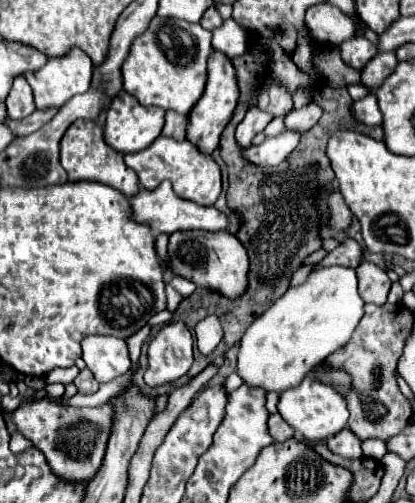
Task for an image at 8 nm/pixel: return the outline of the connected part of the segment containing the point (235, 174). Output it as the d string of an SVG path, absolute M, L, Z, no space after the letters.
M252 45L250 51L246 51L244 55L232 59L232 65L234 65L236 75L238 75L238 85L240 85L240 101L238 101L238 107L236 107L236 113L232 117L230 125L224 129L222 139L220 139L220 157L228 165L228 183L230 183L230 187L228 187L228 207L236 209L244 219L244 225L238 233L238 239L244 243L246 251L250 253L250 273L248 273L250 285L248 285L248 291L238 299L226 299L220 293L214 293L214 291L208 291L208 289L196 289L190 297L184 297L180 301L178 309L174 311L174 319L184 321L188 325L188 329L194 331L194 325L200 319L204 319L208 315L216 315L222 323L224 339L220 341L214 355L210 355L210 357L202 355L194 347L194 365L192 365L192 369L186 377L176 381L174 387L180 387L180 383L190 381L214 357L224 355L226 349L236 345L240 341L240 337L244 335L244 331L250 327L250 323L256 317L260 317L288 289L290 275L300 267L302 259L320 249L322 241L320 241L320 235L318 235L318 211L316 211L312 193L316 191L316 187L330 185L330 181L334 179L334 171L332 171L330 161L326 157L328 137L334 131L342 131L342 129L356 129L356 131L362 131L366 135L378 133L380 139L384 135L382 127L368 127L368 125L354 119L352 109L350 109L354 101L348 95L346 87L334 89L334 87L324 85L324 87L320 87L312 93L314 103L320 105L324 113L312 129L302 133L300 145L288 155L288 159L282 165L272 167L272 169L260 169L256 165L248 165L242 157L244 149L238 147L238 143L234 139L234 129L242 121L244 113L248 111L246 103L250 99L252 89L262 81L266 59L268 57L266 57L266 53L260 45Z

